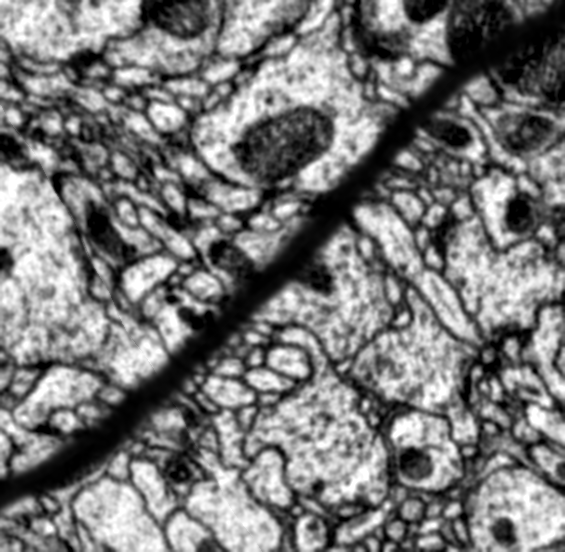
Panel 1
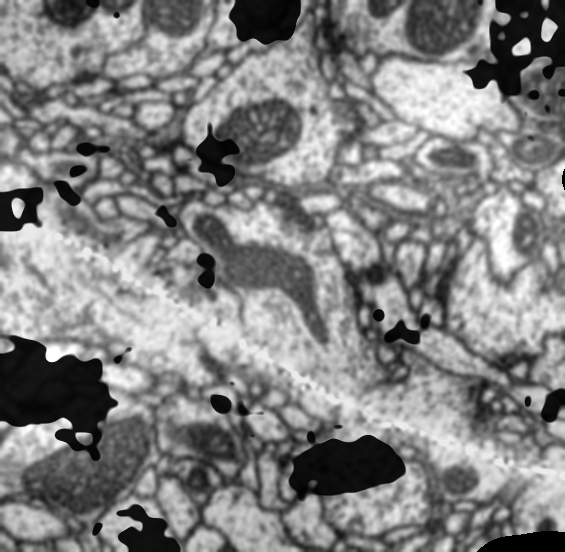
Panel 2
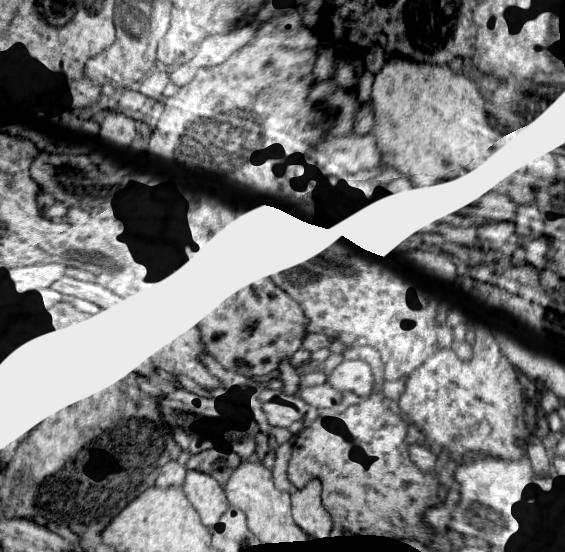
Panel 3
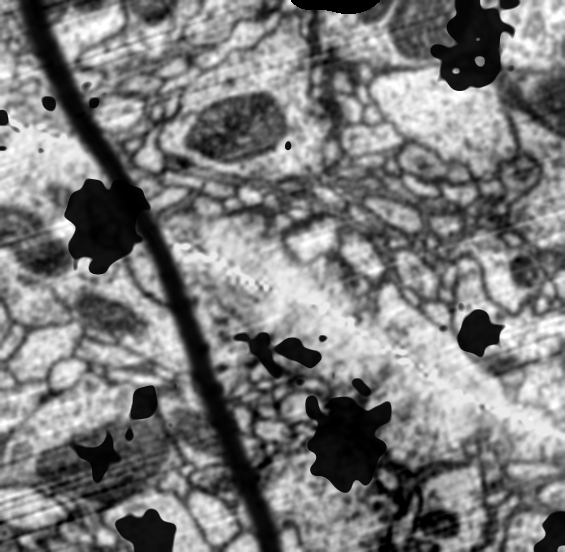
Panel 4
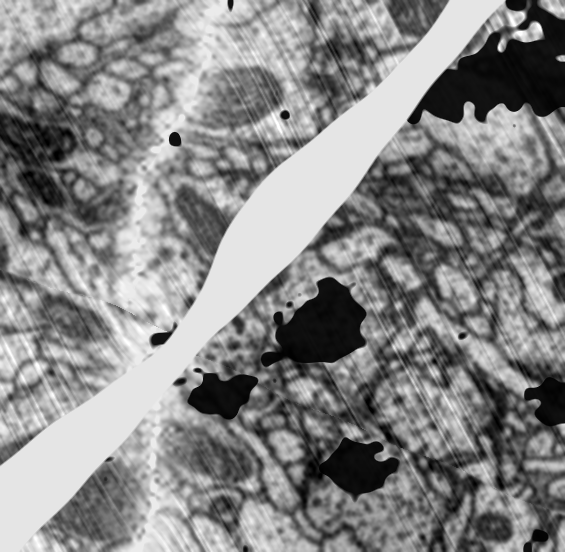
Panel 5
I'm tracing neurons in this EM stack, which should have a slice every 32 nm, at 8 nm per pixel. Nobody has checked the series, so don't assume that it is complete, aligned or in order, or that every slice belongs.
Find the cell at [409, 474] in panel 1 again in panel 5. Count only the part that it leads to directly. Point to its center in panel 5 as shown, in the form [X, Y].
[504, 520]

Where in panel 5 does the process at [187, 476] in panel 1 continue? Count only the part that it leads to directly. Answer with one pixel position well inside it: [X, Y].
[222, 504]

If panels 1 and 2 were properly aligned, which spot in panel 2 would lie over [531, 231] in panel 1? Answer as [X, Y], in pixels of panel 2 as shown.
[534, 249]

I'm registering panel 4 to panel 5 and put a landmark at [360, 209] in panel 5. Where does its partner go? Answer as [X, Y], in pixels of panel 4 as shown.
[320, 198]

